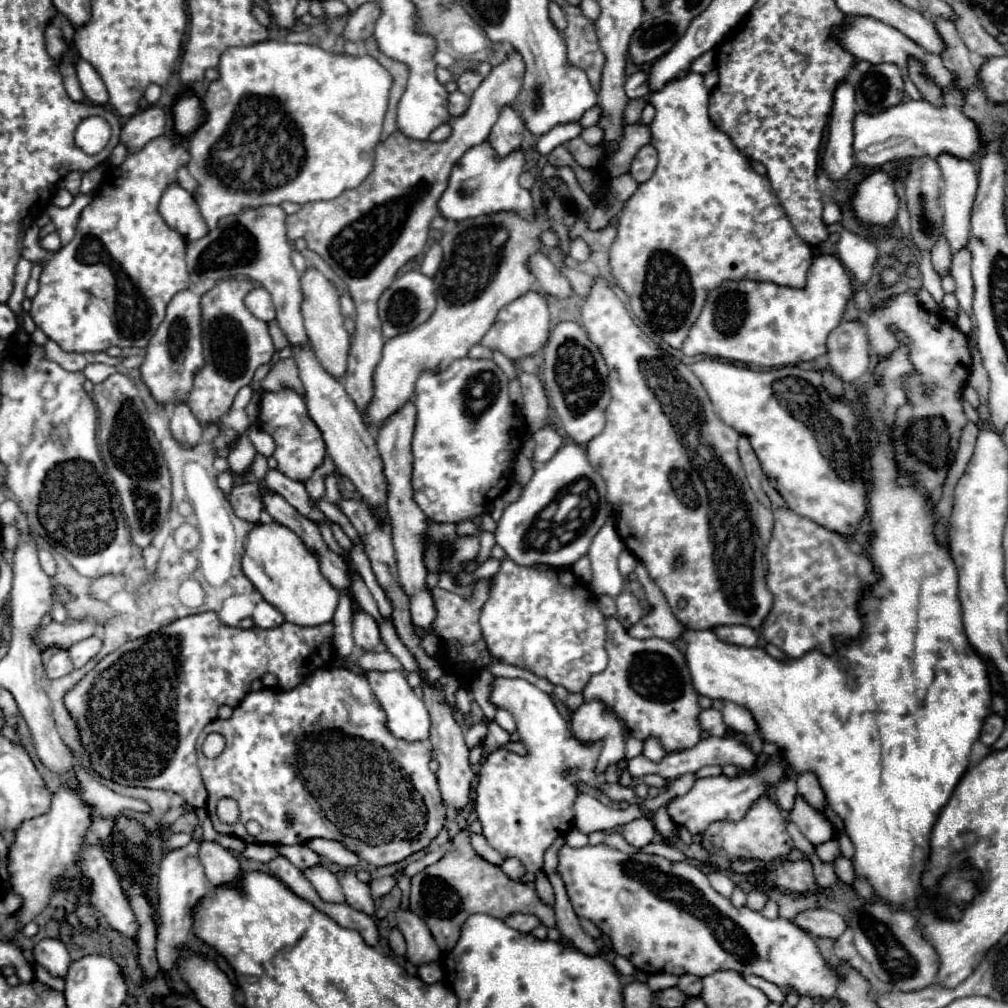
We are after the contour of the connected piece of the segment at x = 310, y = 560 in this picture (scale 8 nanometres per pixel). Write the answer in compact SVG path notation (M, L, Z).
M258 523L246 539L242 571L262 593L262 597L284 613L286 621L310 627L332 621L338 607L338 591L320 573L318 559L288 527L282 527L278 523Z

